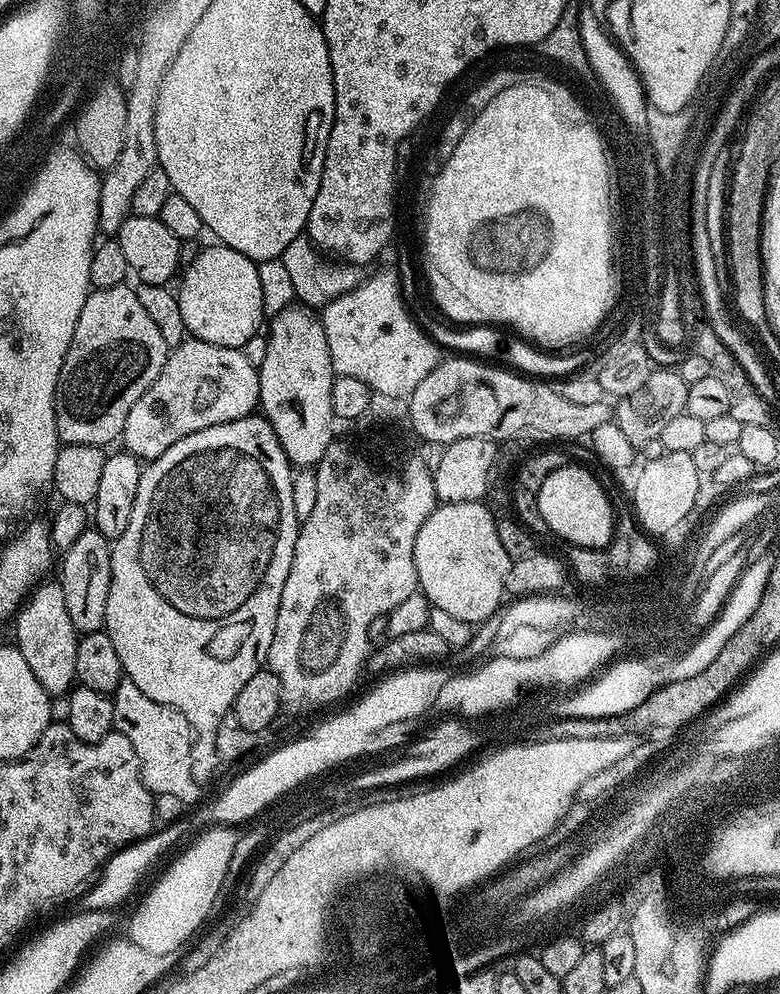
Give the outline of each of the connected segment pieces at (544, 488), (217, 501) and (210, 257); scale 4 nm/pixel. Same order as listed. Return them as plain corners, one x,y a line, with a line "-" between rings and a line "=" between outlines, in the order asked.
569,462
554,470
537,492
538,510
544,517
548,532
561,536
565,545
577,548
604,548
612,541
614,504
604,493
602,485
592,472
=
263,414
243,416
234,422
222,422
218,426
198,430
198,434
182,438
182,442
174,442
174,446
170,446
166,454
151,461
141,471
134,510
130,510
130,522
126,522
126,531
112,544
110,594
106,598
103,631
107,632
110,642
114,642
114,650
118,654
118,662
122,662
125,677
134,682
147,698
181,711
192,727
195,736
189,762
190,774
201,786
207,785
207,780
218,769
216,732
229,719
242,686
246,686
246,682
250,682
254,674
261,672
268,659
278,618
278,606
282,602
282,586
286,586
286,574
290,574
290,562
294,562
294,546
300,533
294,514
293,475
293,465
288,463
278,442
278,434
274,434
270,422
=
212,242
209,248
208,245
201,247
198,258
194,258
194,262
186,266
188,276
181,275
180,288
175,289
178,310
182,310
185,333
189,337
223,348
243,349
244,344
250,343
255,338
260,323
262,328
266,320
266,313
262,306
262,285
258,282
256,266
257,261
246,258
246,254
238,254
238,250
225,244

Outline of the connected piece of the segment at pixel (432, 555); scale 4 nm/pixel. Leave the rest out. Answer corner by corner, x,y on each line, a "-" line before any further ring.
462,502
461,504
440,504
426,518
418,538
414,542
414,566
419,591
428,597
429,604
438,610
447,610
454,618
473,626
484,624
501,607
500,599
505,599
504,583
512,560
507,556
496,529
497,517
482,502

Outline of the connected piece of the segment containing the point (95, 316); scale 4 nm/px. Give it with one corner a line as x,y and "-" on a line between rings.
123,283
89,291
86,306
82,306
56,387
56,429
64,444
108,446
111,440
119,441
126,426
126,414
130,414
134,402
138,402
138,398
142,398
142,394
146,394
149,386
156,381
166,362
170,351
166,338
162,338
158,326
154,326
142,302
138,302
136,288
128,287
127,283

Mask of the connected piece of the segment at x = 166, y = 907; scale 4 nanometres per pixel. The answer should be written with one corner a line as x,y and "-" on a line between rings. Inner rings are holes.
223,824
202,833
164,872
142,900
142,917
134,916
128,938
155,955
174,954
207,918
219,894
241,833

